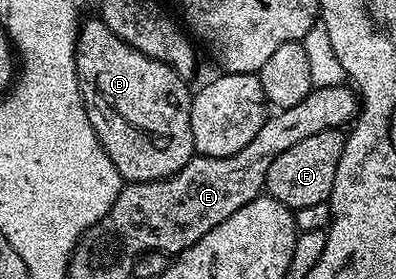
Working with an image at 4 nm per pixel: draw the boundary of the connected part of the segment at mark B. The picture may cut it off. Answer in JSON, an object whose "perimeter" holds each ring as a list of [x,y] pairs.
{"perimeter":[[[102,19],[85,20],[76,37],[76,74],[80,84],[80,94],[86,107],[86,115],[106,151],[110,163],[120,172],[125,182],[146,183],[161,181],[186,167],[196,148],[190,127],[190,111],[193,94],[188,93],[189,82],[170,68],[165,61],[142,55],[130,43],[126,43]]]}

